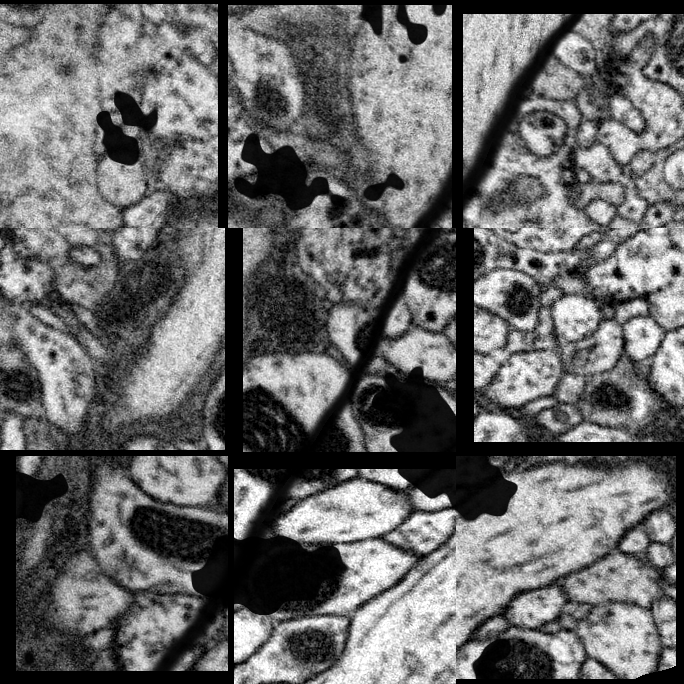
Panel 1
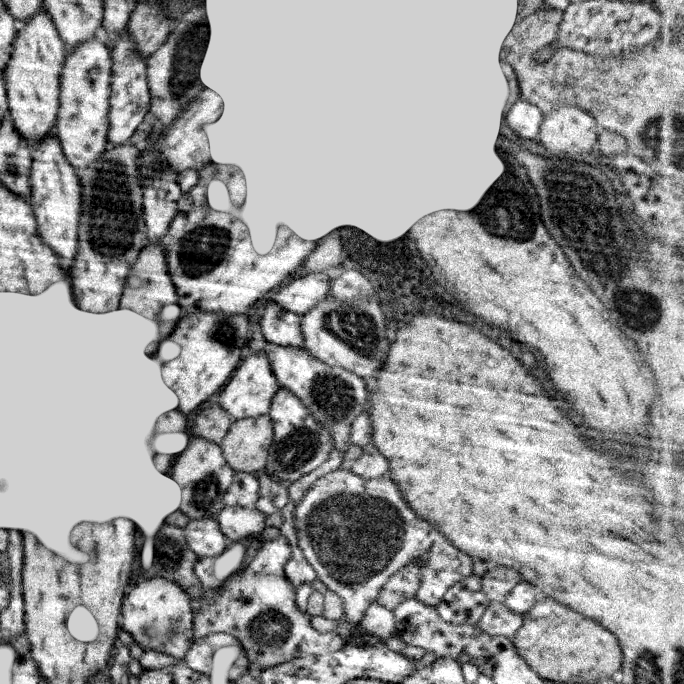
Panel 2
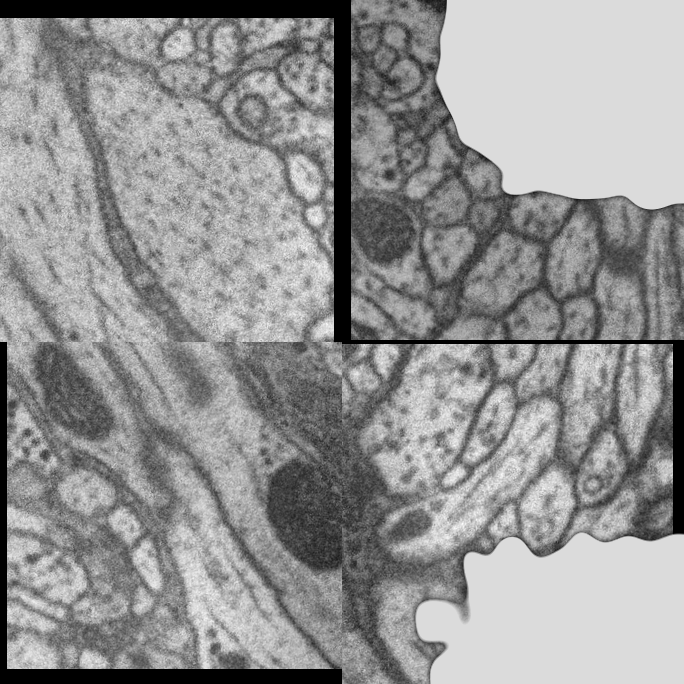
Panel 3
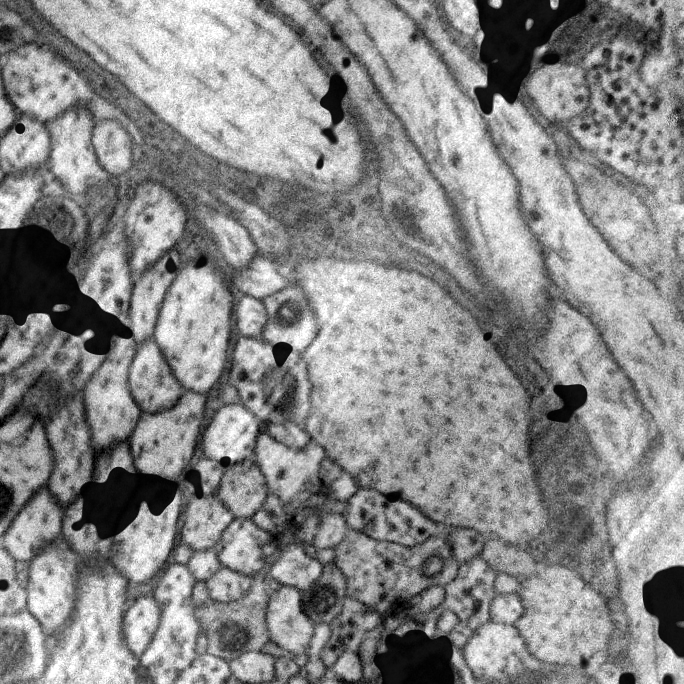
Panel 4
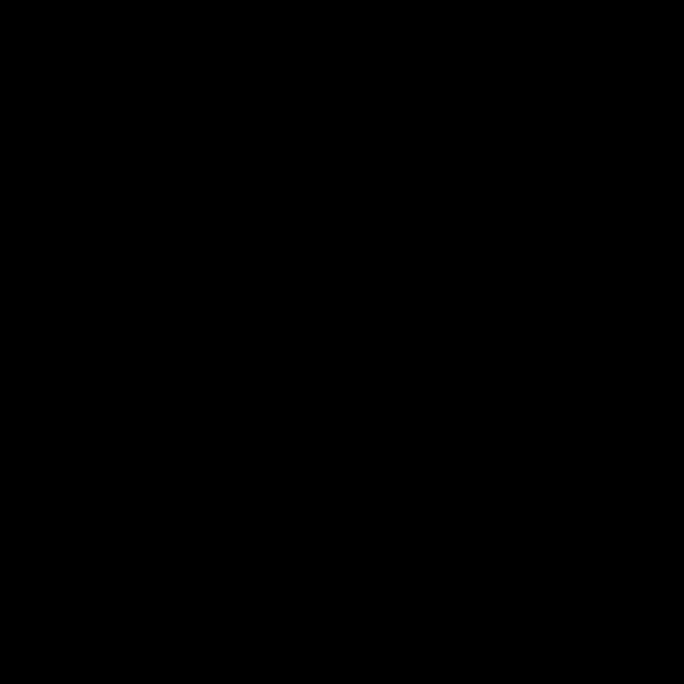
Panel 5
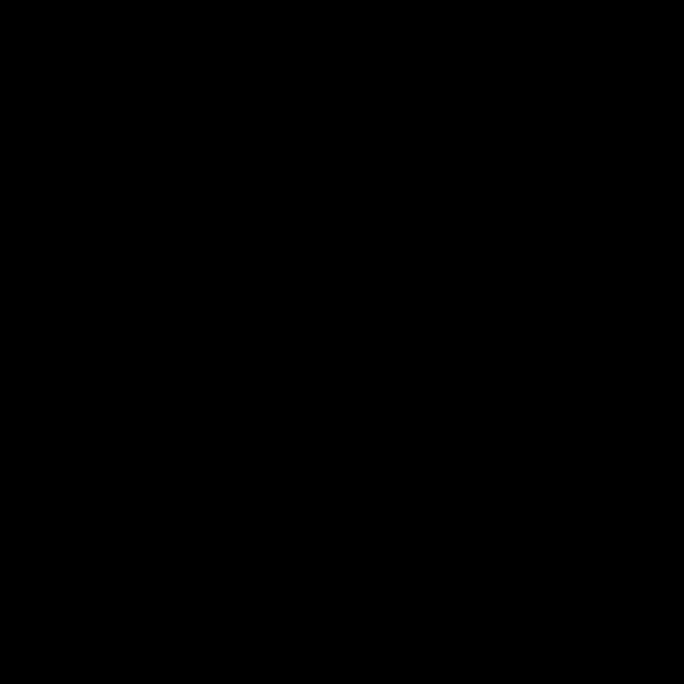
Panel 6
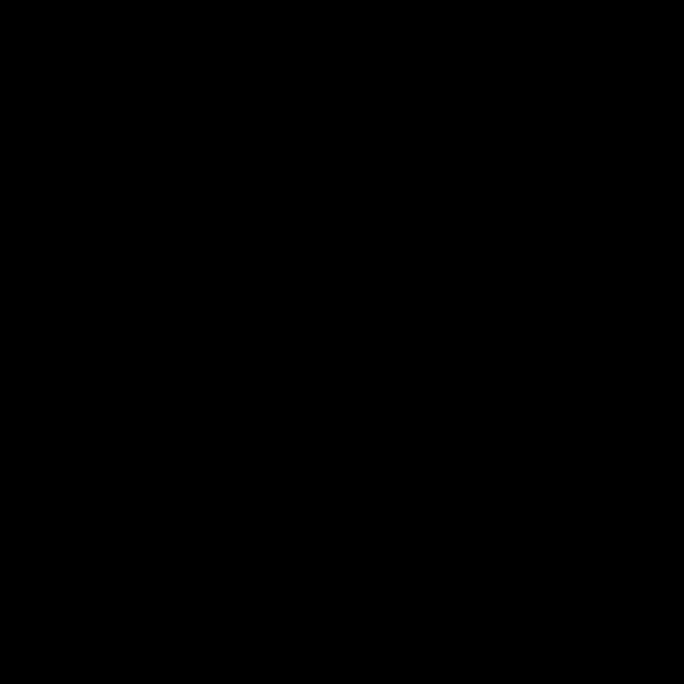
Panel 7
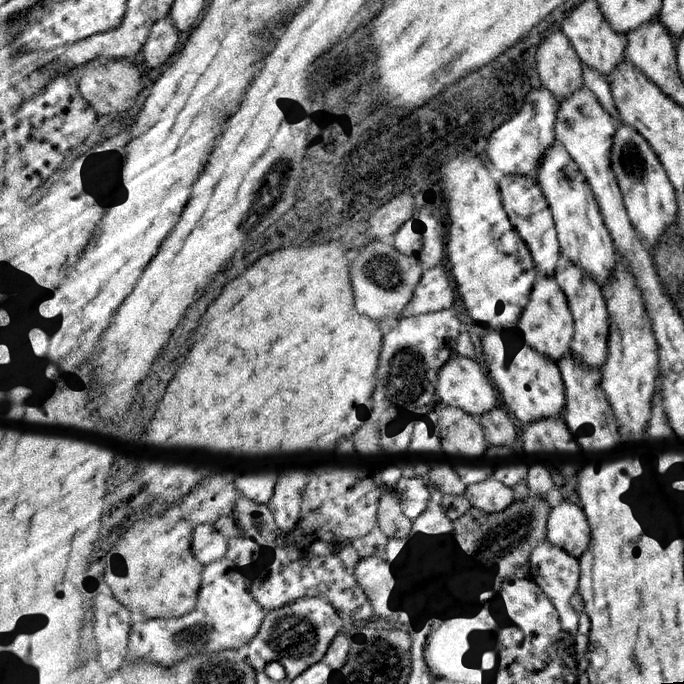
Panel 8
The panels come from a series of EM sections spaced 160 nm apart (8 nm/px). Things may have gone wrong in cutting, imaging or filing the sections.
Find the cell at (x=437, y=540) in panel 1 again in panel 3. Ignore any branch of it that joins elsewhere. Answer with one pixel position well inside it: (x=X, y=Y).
(x=573, y=258)

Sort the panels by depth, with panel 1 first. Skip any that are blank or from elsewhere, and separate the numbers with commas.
1, 2, 3, 8, 4

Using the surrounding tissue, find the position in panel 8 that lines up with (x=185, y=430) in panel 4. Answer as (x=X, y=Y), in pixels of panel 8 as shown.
(x=517, y=391)

